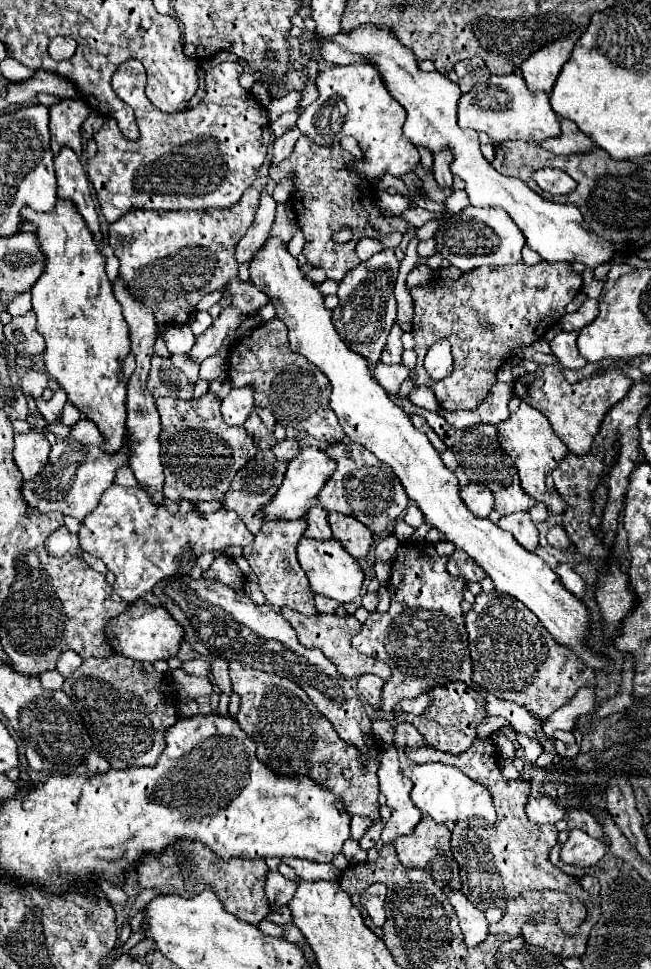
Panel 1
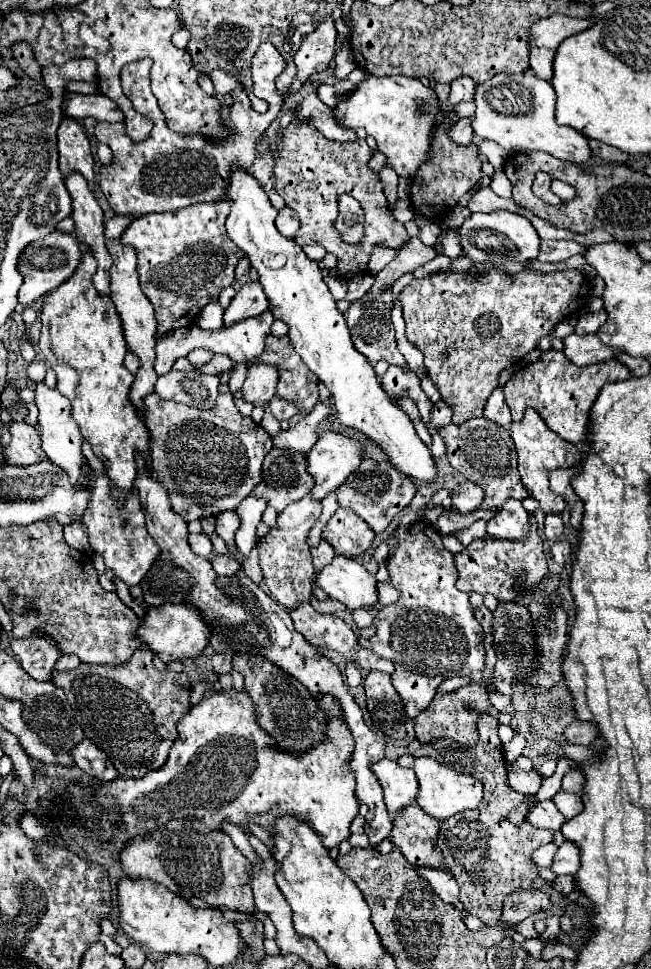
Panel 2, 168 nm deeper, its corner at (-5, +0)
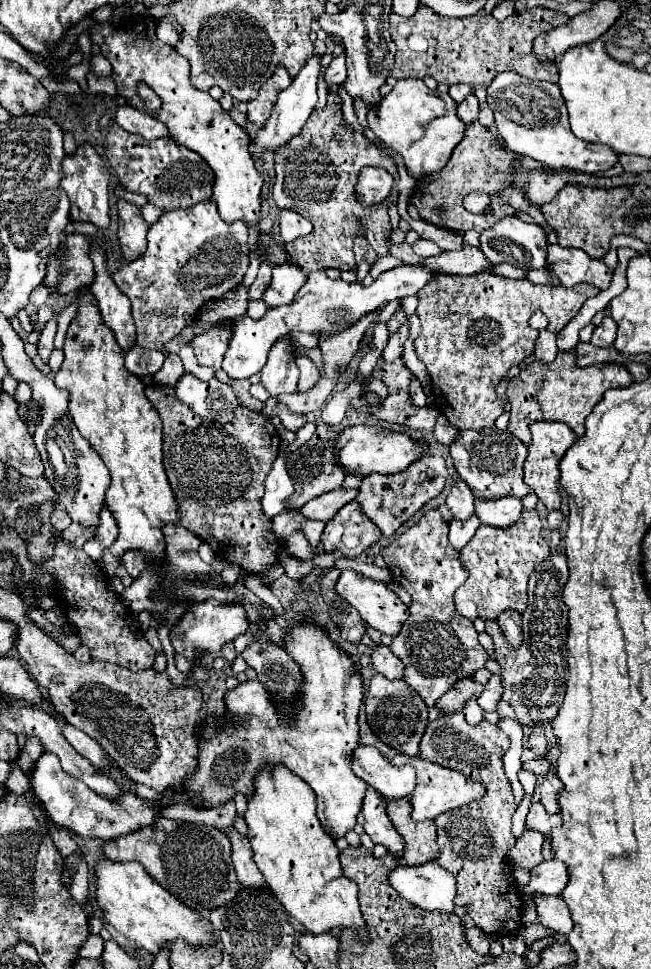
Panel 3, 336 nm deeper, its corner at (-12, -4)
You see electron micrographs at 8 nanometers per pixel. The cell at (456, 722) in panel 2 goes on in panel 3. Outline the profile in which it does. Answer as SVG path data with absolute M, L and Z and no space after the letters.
M466 677L466 679L460 679L452 689L448 689L436 703L436 707L440 707L444 713L456 713L456 711L462 711L464 703L470 699L470 697L480 697L482 693L482 685L476 683L472 677Z

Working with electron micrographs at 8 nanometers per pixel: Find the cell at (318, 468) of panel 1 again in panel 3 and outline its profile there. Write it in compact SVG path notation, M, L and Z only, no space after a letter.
M354 425L340 433L338 439L338 463L344 467L346 473L356 473L360 469L360 475L366 477L370 473L398 473L406 471L410 463L422 459L428 451L428 445L424 441L416 441L408 437L406 433L386 431L382 427L368 427L368 425Z

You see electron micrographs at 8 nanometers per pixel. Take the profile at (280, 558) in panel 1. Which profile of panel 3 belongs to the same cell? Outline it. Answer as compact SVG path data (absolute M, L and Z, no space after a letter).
M336 487L334 491L328 491L326 495L318 497L318 499L310 499L310 503L306 503L300 511L306 519L318 519L318 521L330 521L338 509L342 509L346 503L354 501L358 495L358 489L344 489L344 487Z

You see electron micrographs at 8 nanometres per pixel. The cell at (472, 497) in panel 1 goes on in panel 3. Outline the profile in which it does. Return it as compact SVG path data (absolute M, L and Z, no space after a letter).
M456 481L450 487L450 493L446 497L446 505L452 511L452 515L460 521L474 515L474 493L464 481Z

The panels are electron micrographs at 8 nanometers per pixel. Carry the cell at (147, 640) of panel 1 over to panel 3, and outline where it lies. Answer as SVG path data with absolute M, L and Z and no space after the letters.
M202 601L194 603L188 613L170 629L170 641L178 653L182 653L188 661L194 659L196 653L218 653L224 643L234 641L234 637L246 633L250 621L246 619L246 609L240 603L218 603L218 601Z

